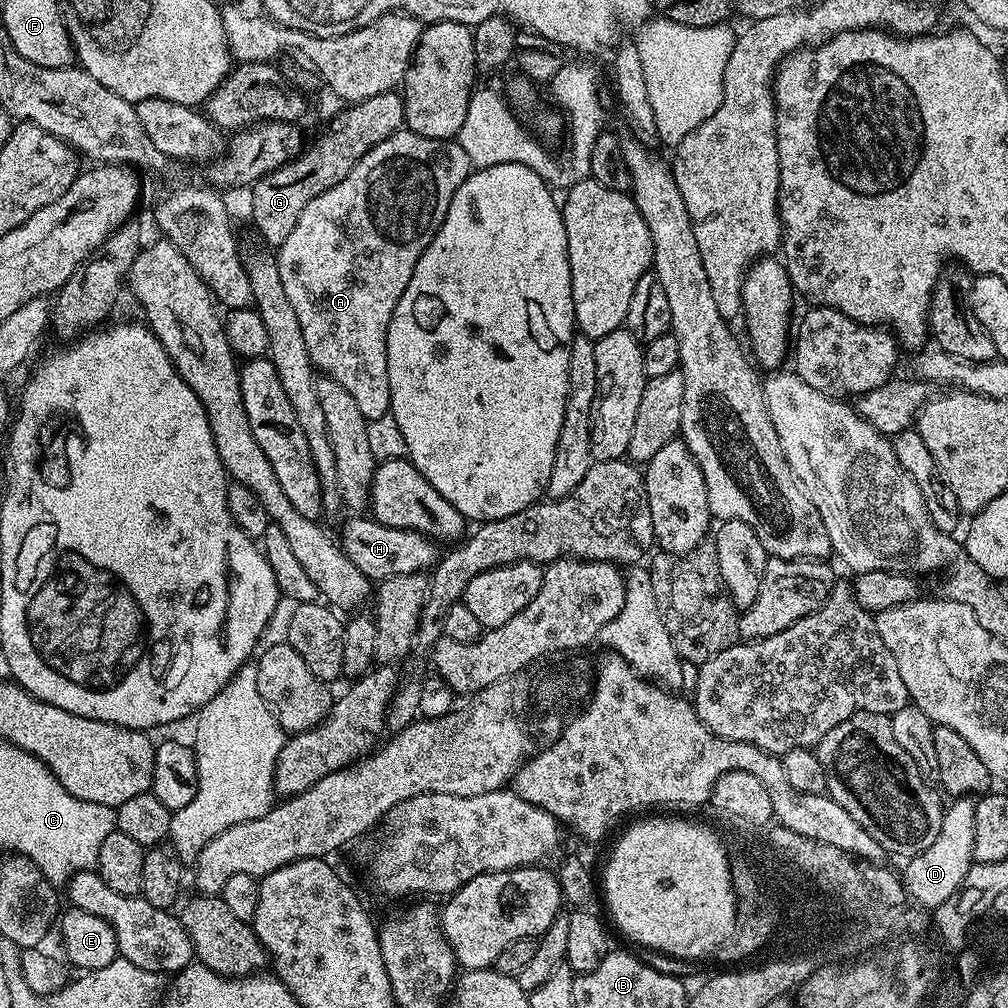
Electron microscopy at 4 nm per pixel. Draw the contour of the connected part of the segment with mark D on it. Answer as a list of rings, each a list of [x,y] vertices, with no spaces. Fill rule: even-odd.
[[[971,797],[953,799],[944,811],[942,830],[938,830],[938,838],[926,850],[922,850],[907,861],[902,869],[902,879],[909,897],[920,908],[933,910],[947,905],[948,901],[959,891],[966,874],[972,868],[974,846],[974,810],[975,801]]]

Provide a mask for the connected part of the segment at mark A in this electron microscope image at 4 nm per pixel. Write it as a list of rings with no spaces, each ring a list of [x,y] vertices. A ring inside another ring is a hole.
[[[407,130],[395,132],[371,148],[338,186],[306,202],[302,218],[298,218],[286,242],[278,245],[278,274],[282,274],[286,298],[294,305],[294,314],[298,314],[298,326],[302,326],[302,338],[306,338],[306,350],[310,350],[313,364],[323,375],[350,390],[358,410],[368,421],[390,412],[386,330],[394,306],[402,298],[402,290],[410,286],[410,274],[414,274],[418,258],[430,246],[458,186],[466,182],[471,171],[470,158],[466,158],[466,150],[455,139],[435,140]]]

